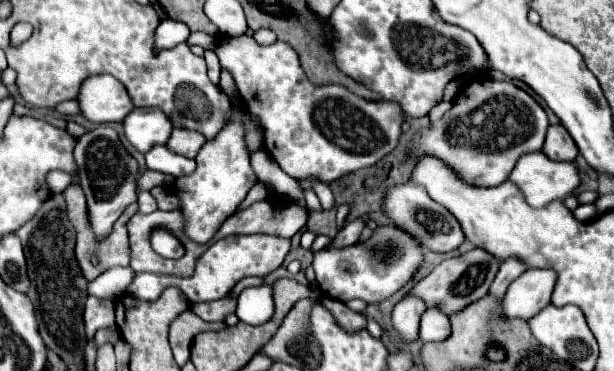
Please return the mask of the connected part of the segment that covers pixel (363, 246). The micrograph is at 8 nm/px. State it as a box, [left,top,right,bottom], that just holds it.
[312,225,422,303]

